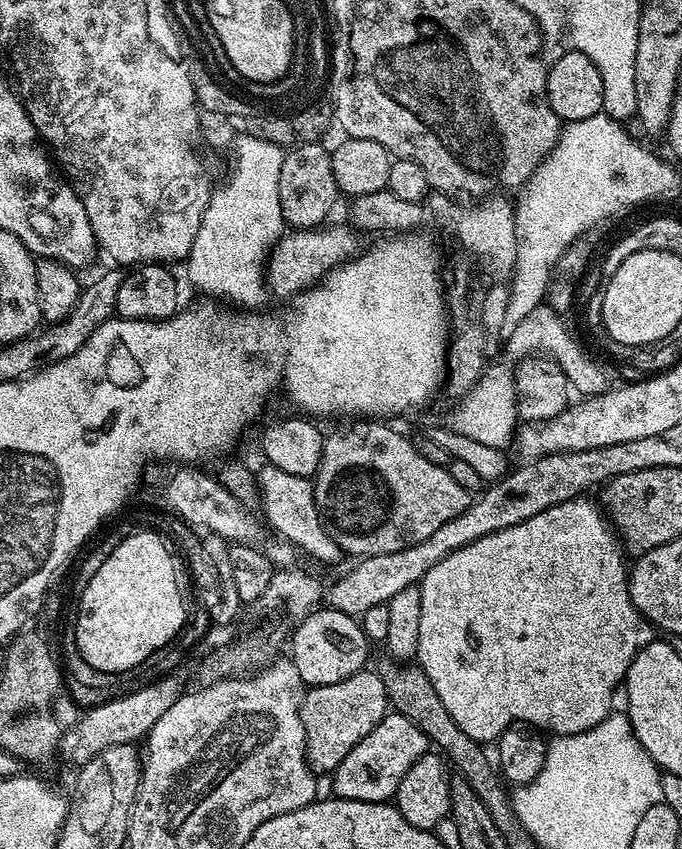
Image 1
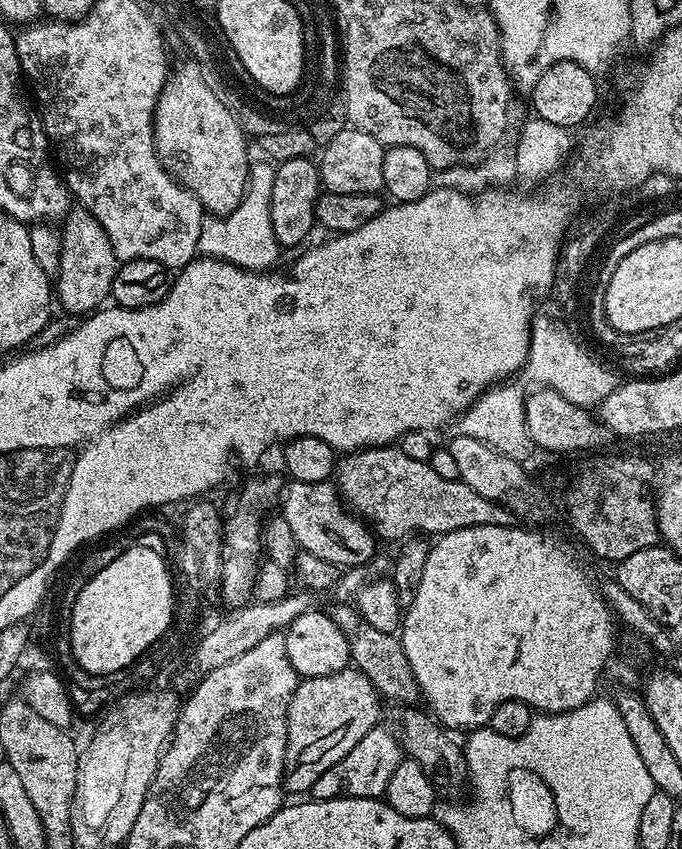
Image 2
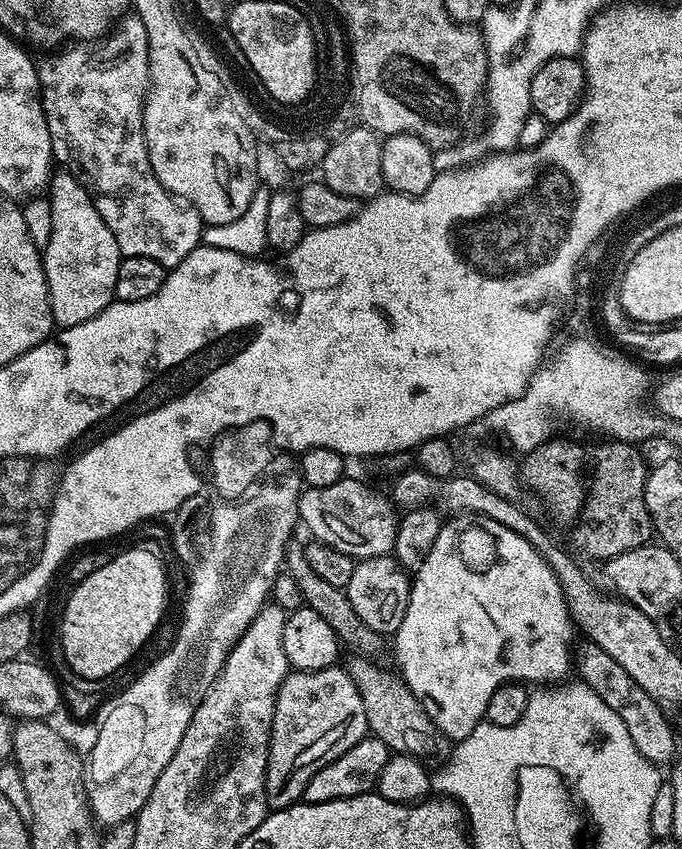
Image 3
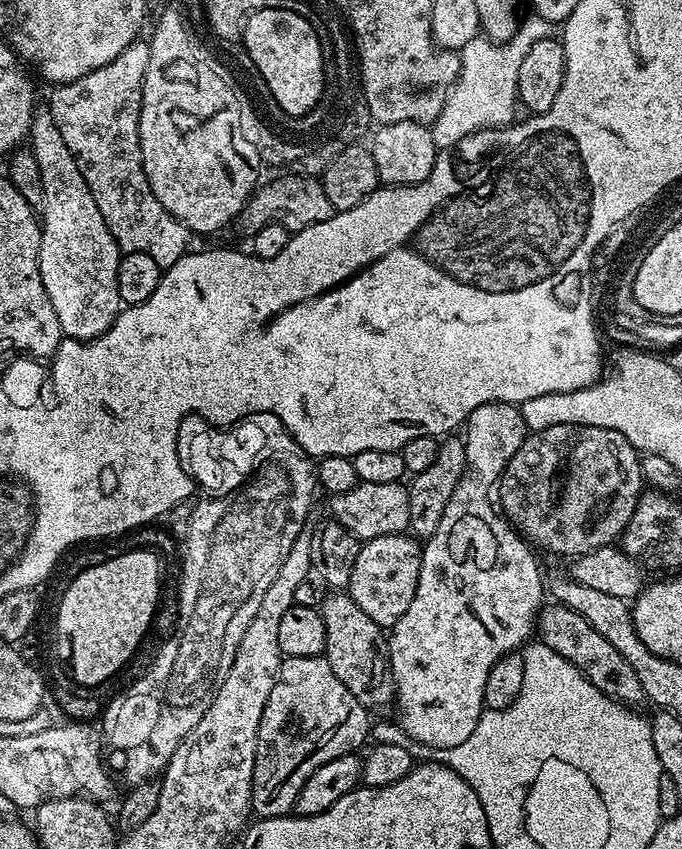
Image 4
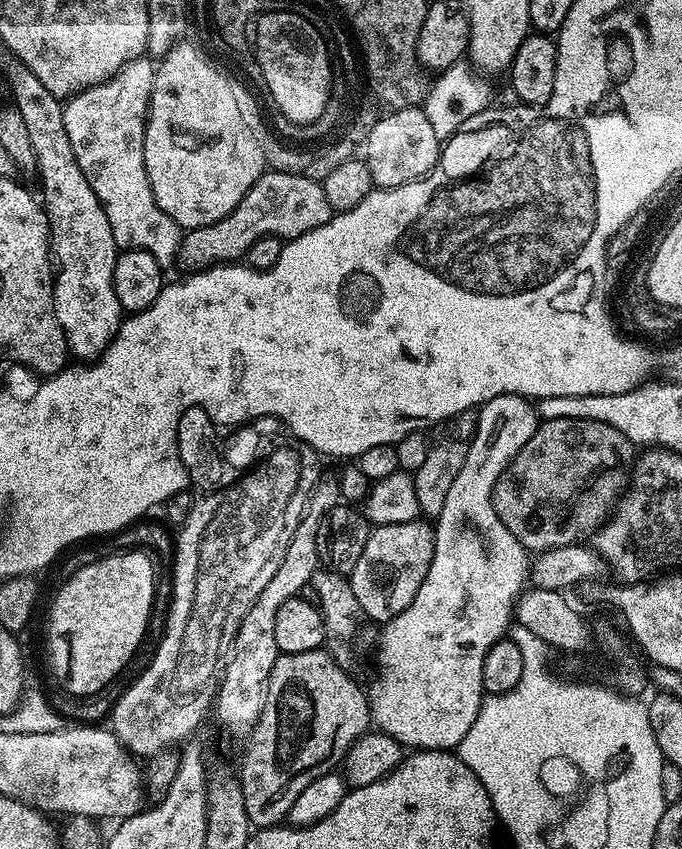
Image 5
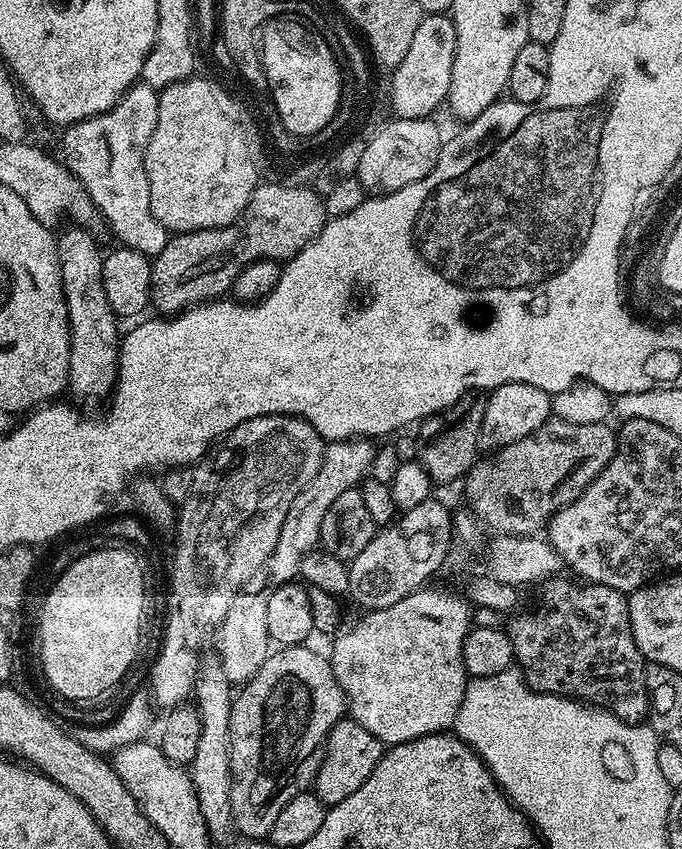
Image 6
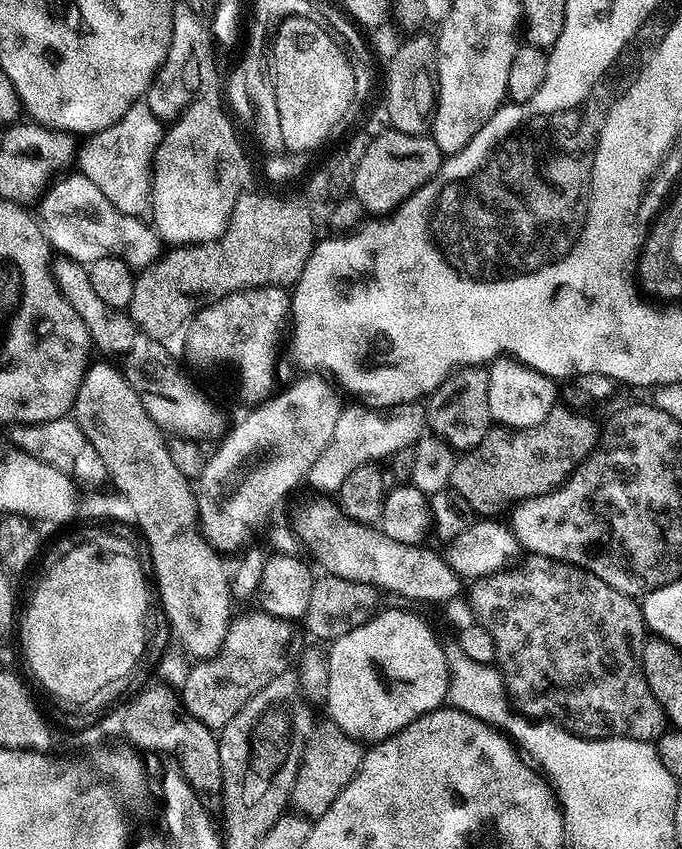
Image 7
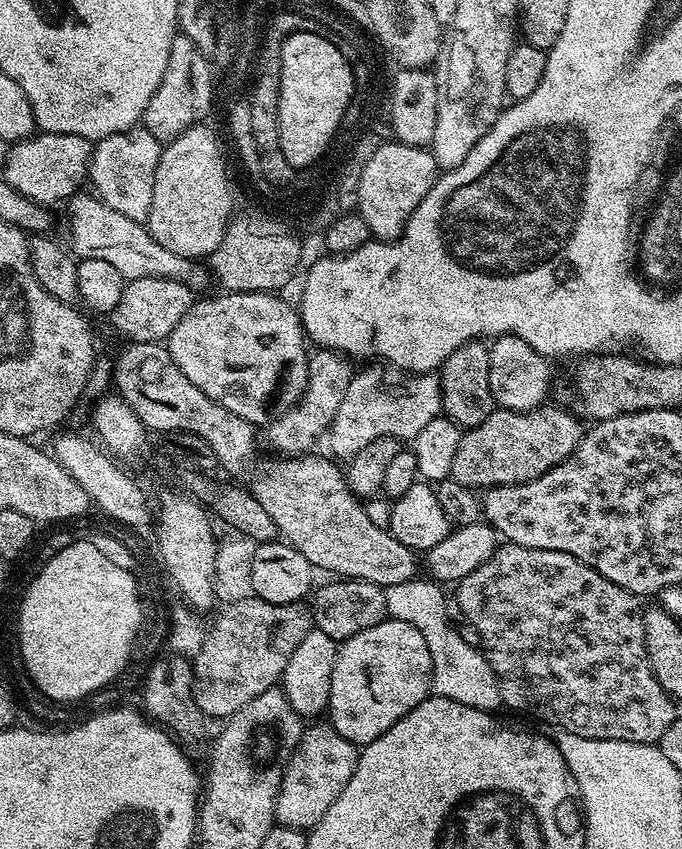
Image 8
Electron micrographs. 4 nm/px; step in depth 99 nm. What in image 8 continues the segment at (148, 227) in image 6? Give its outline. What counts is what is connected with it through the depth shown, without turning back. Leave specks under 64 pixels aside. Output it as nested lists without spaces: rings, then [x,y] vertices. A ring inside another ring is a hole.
[[[143,126],[95,141],[88,167],[88,180],[96,187],[95,195],[103,204],[110,206],[110,210],[118,210],[118,214],[126,214],[126,218],[147,221],[150,201],[154,198],[154,174],[158,170],[161,151],[162,142]]]

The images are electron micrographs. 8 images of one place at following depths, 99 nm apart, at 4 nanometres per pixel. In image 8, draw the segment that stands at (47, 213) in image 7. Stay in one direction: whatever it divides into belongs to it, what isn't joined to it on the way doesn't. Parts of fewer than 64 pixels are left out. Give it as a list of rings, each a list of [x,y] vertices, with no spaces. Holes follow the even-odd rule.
[[[77,194],[66,204],[68,207],[68,236],[72,239],[70,248],[80,260],[98,258],[101,262],[110,262],[110,266],[114,266],[114,270],[118,270],[118,274],[122,274],[122,278],[126,282],[153,276],[154,278],[177,280],[193,290],[207,286],[208,280],[210,281],[210,272],[205,265],[203,268],[200,260],[187,260],[182,254],[174,254],[170,250],[158,246],[158,242],[154,242],[154,238],[141,221],[126,218],[126,214],[118,214],[118,210],[110,210],[110,206],[103,204],[95,195],[84,195]]]

